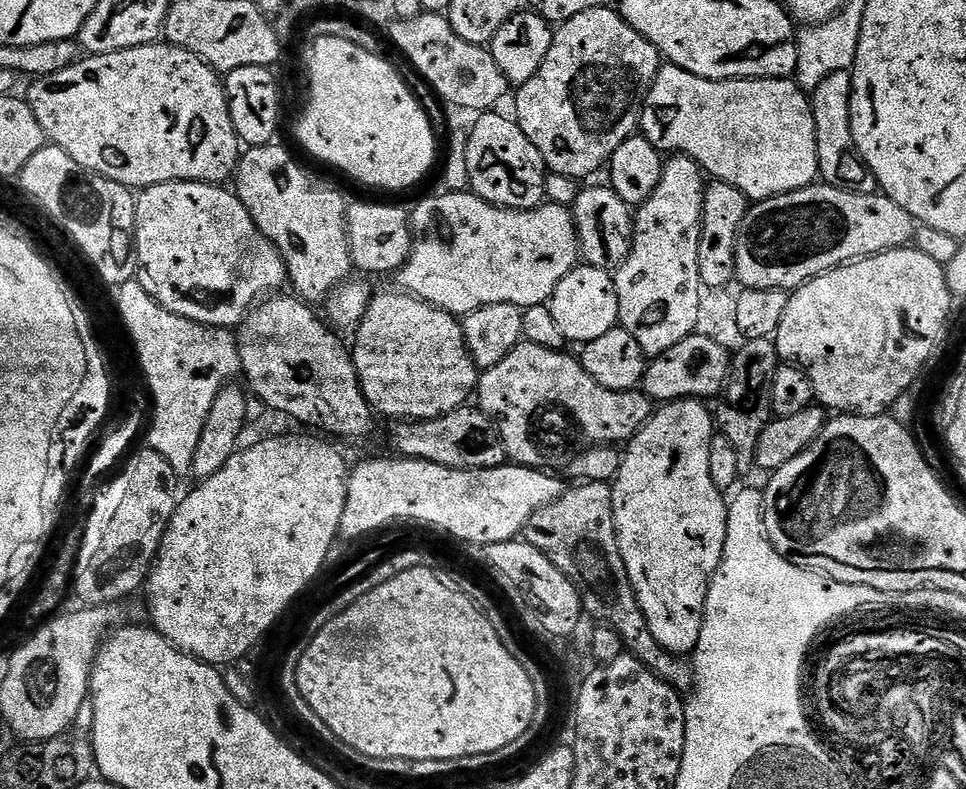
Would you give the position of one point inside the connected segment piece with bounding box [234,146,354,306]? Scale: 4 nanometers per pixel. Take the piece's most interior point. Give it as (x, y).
(307, 226)

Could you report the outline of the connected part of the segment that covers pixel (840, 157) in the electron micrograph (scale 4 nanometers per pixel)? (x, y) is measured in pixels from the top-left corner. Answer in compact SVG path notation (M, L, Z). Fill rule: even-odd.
M835 72L810 94L814 130L817 136L817 156L820 163L819 179L832 190L859 193L860 183L866 177L866 169L858 159L852 143L852 115L850 98L852 97L852 73Z

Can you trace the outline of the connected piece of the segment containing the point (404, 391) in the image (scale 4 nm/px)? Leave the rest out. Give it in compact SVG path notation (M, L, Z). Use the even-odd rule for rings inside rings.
M399 294L400 296L376 296L373 295L370 300L369 310L360 320L359 328L355 329L356 345L351 345L350 355L352 364L356 367L356 377L360 383L360 392L364 399L368 401L369 409L373 413L381 412L384 416L393 416L396 422L425 422L427 420L437 420L439 416L445 416L451 412L463 409L464 404L473 395L478 379L478 369L472 363L468 355L468 349L464 347L464 329L458 323L457 317L449 316L446 312L441 312L419 299L413 298L408 294Z

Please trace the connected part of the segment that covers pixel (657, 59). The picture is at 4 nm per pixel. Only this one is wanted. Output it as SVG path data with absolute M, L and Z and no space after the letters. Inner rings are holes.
M615 7L574 14L574 18L555 29L552 45L538 74L519 87L514 119L538 154L542 154L549 173L573 176L576 180L592 176L611 161L622 142L637 135L645 96L661 65L662 57L656 47L635 32Z

